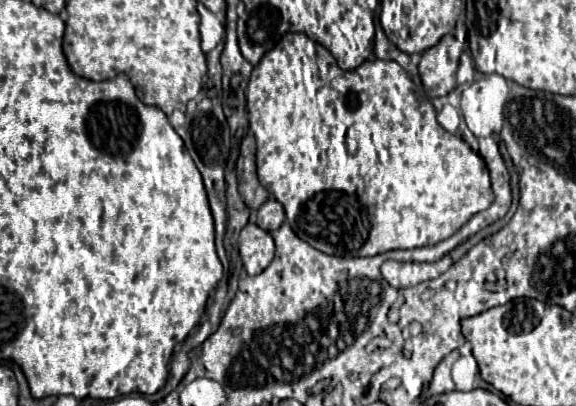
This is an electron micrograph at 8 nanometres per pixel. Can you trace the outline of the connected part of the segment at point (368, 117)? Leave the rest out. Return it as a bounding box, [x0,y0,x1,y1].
[246,32,492,256]

